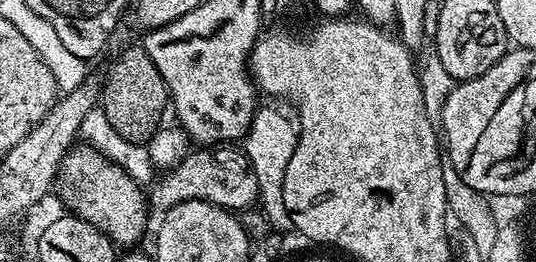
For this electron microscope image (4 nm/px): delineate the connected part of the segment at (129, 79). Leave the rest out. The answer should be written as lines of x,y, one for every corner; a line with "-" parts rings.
142,45
126,48
109,69
108,77
103,78
99,106
102,111
104,107
104,119
112,126
113,133
121,135
128,143
147,144
161,130
160,118
169,103
162,73
158,73
158,65
150,61
150,53

